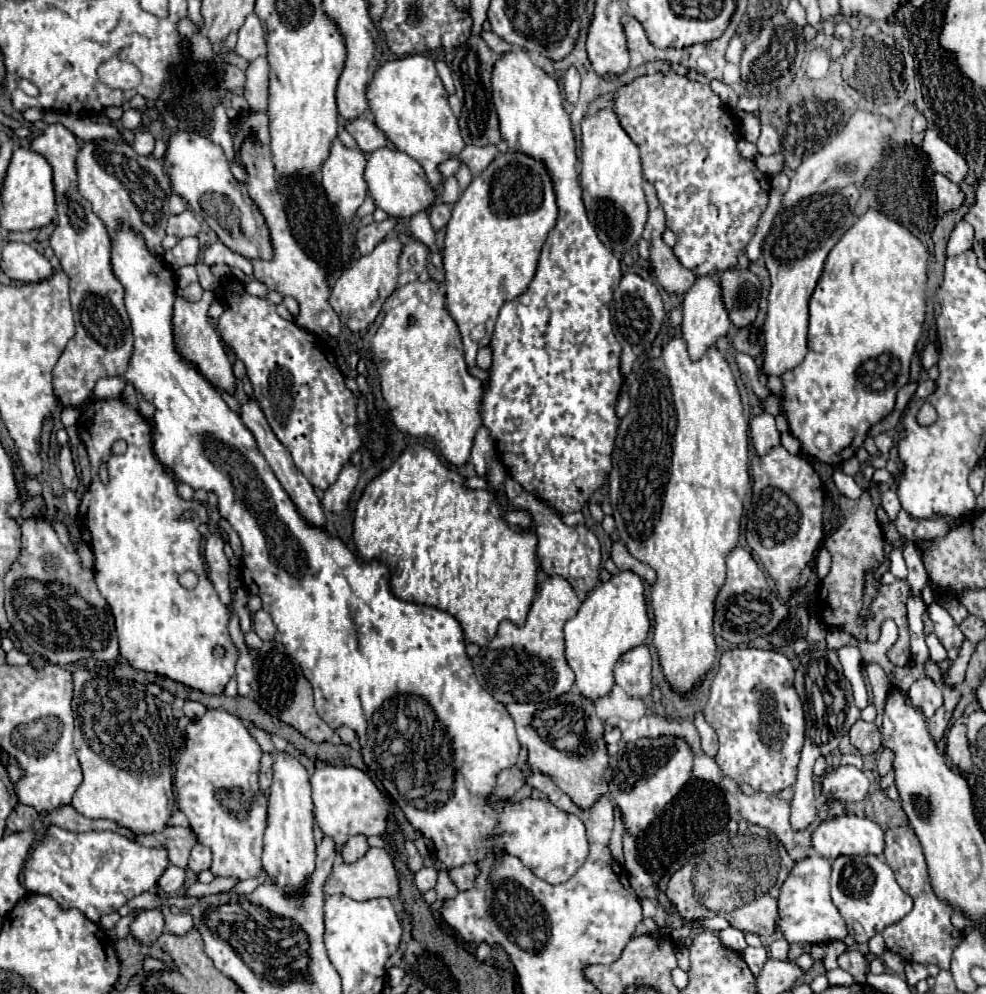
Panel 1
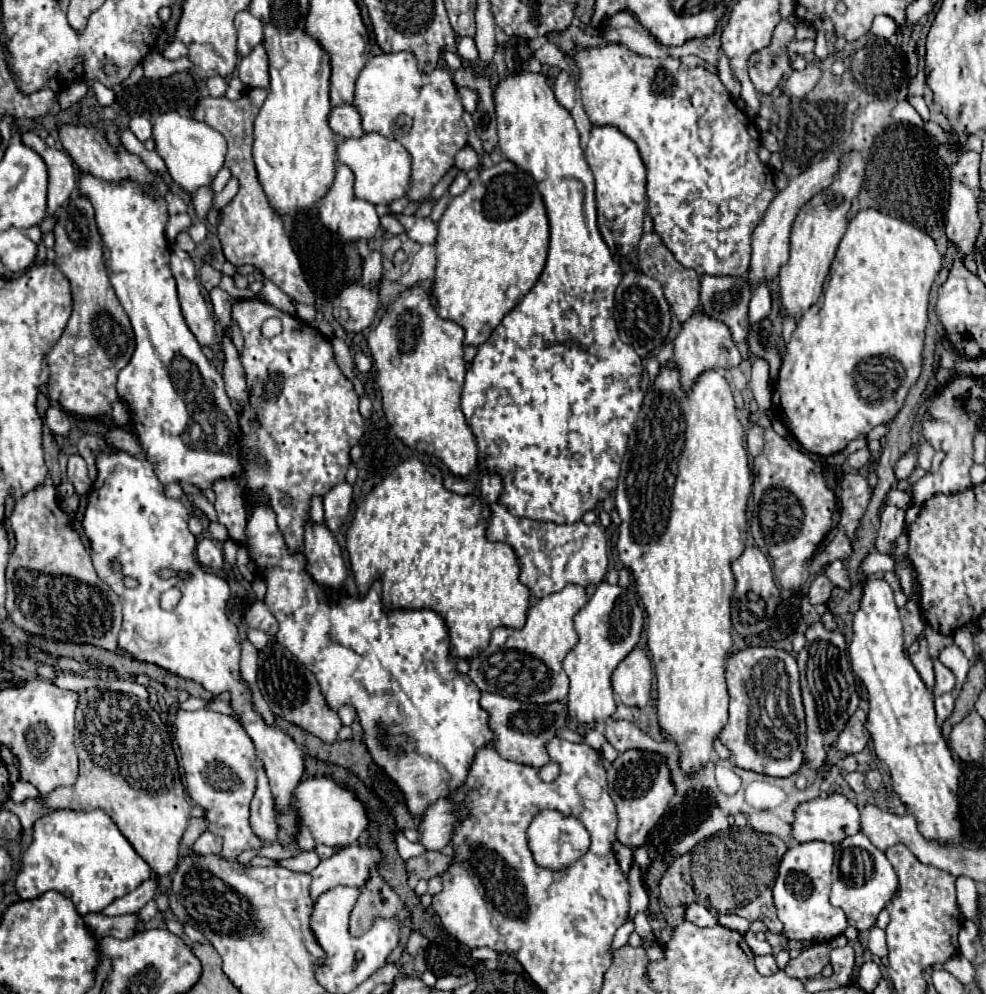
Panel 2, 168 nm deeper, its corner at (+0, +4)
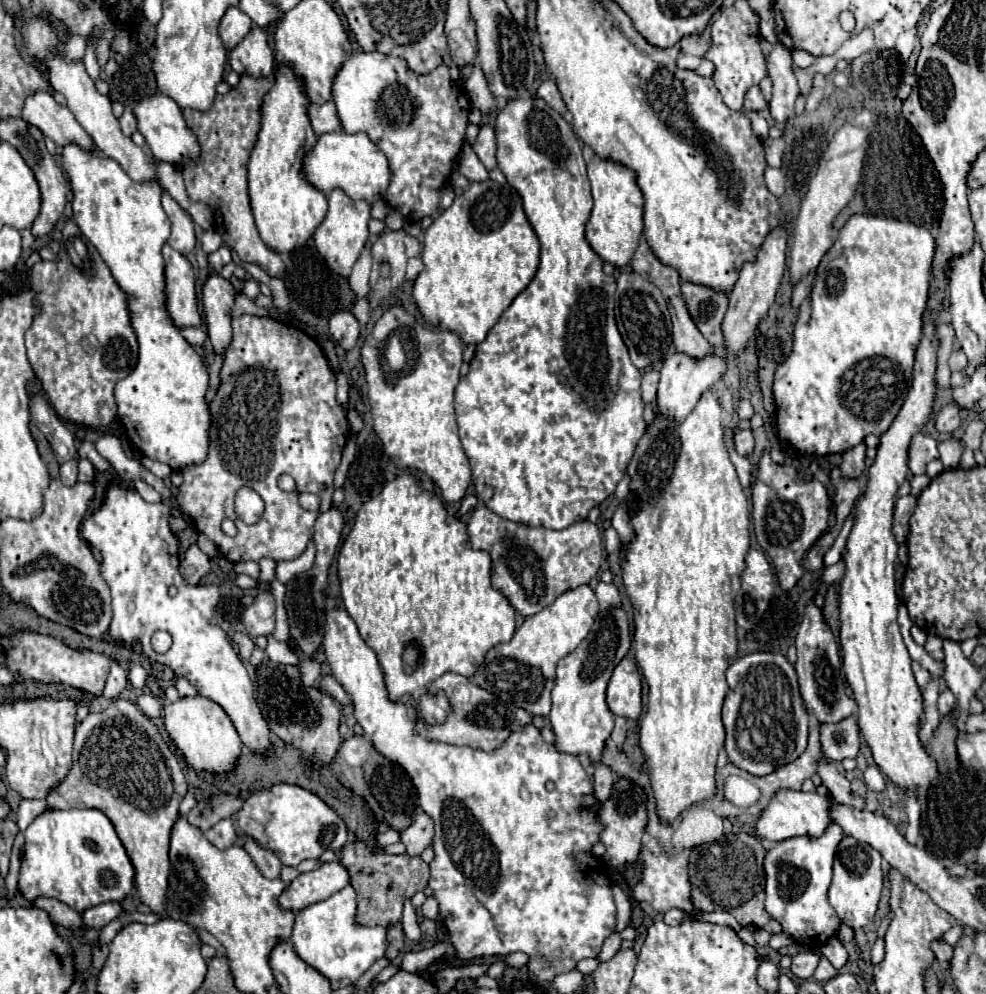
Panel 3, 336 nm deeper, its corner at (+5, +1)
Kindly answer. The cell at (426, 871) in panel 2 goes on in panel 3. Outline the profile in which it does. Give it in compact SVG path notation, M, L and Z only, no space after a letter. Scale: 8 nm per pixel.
M350 841L340 849L340 863L350 875L350 883L358 895L358 921L362 925L394 925L402 917L402 905L416 891L428 885L428 865L420 857L374 853L364 841Z

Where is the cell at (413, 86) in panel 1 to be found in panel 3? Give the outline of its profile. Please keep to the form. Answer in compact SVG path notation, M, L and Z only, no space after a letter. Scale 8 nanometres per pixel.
M384 53L350 55L332 81L340 125L346 133L366 133L384 153L392 171L386 203L398 209L406 221L438 215L440 189L452 173L454 161L464 145L470 101L450 79L448 65L430 73L414 73L400 57Z

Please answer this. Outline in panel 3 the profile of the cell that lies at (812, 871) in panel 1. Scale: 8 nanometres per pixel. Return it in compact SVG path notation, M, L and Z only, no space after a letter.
M830 823L820 837L790 837L778 841L764 857L766 911L782 925L784 933L808 947L826 945L840 927L840 919L826 895L832 881L832 861L842 839L844 831L840 825Z

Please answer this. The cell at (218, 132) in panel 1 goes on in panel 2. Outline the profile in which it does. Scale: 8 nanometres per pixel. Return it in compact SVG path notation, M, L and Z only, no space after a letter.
M221 76L207 78L207 90L209 90L209 94L211 94L211 96L215 96L215 98L225 96L226 89L227 82L226 80L223 80Z

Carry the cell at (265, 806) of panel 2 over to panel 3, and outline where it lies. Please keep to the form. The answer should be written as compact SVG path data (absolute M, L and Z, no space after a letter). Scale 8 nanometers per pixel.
M246 841L244 849L250 853L250 857L254 859L254 865L260 869L260 873L266 879L278 879L280 877L280 859L274 853L268 853L268 849L260 849L260 845L256 845L256 841Z

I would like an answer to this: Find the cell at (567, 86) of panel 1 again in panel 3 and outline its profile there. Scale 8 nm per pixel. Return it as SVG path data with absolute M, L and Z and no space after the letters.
M552 79L544 81L538 87L538 97L544 99L548 103L548 107L552 107L554 111L558 111L558 113L564 113L566 111L566 105L562 101L562 95L560 95L560 91L558 91L558 87L556 87L556 83Z

